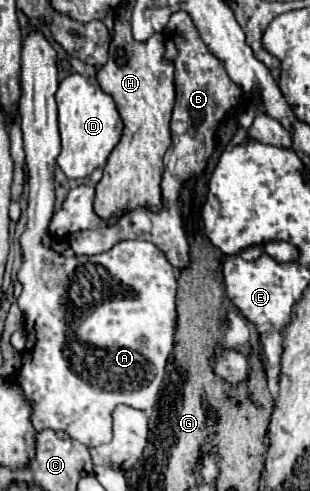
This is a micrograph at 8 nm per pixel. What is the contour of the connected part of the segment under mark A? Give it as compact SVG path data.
M33 20L33 30L27 32L25 40L23 40L23 54L21 54L21 100L19 100L19 112L21 112L21 130L23 130L23 148L25 148L25 166L27 166L27 186L29 186L29 194L27 194L27 226L19 238L21 244L21 252L23 252L23 264L17 272L17 280L23 284L23 292L17 300L23 316L25 316L25 332L27 332L27 348L23 350L23 364L21 370L17 374L17 380L25 392L25 396L31 400L33 406L33 426L35 430L63 430L65 434L69 434L73 440L85 444L87 448L95 448L101 444L111 442L111 414L115 410L115 406L125 404L131 408L139 408L149 412L157 398L159 398L159 388L163 384L165 378L165 368L167 368L167 360L173 352L173 334L175 334L175 294L177 294L177 272L175 268L167 262L165 254L151 242L143 242L143 240L125 240L119 242L117 246L113 246L111 250L103 252L103 254L95 254L95 256L73 256L73 258L65 258L57 252L53 252L51 248L47 248L43 244L43 238L49 234L47 226L55 214L55 164L57 164L57 156L61 150L61 138L59 138L59 128L57 128L57 104L55 104L55 92L59 86L59 68L57 68L57 52L51 46L51 42L47 40L47 36L37 28L43 20Z

